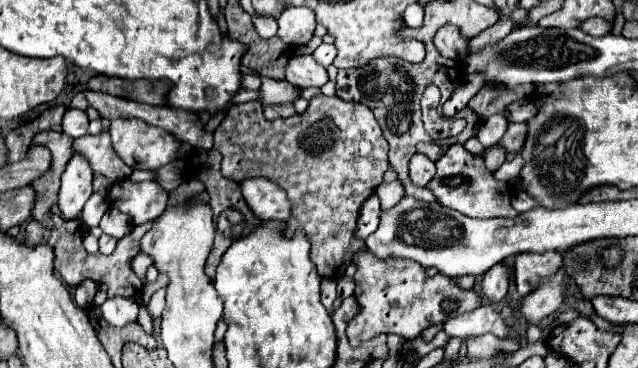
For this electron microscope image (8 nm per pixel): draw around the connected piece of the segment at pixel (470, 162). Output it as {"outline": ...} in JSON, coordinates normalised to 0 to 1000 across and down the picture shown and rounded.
{"outline":[[[708,391],[699,418],[683,440],[683,473],[674,489],[674,505],[668,505],[683,543],[705,571],[718,571],[737,592],[806,592],[812,576],[799,560],[799,527],[796,505],[790,495],[777,495],[771,484],[771,467],[762,462],[759,435],[740,424],[730,413],[724,391]]]}

